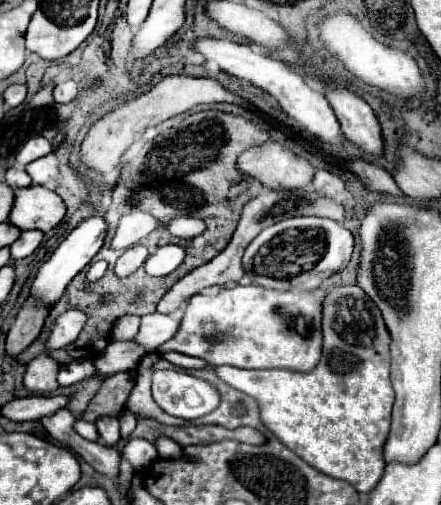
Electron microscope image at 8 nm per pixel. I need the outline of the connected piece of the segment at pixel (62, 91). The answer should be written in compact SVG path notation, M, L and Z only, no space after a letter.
M72 80L62 82L62 84L54 86L54 90L52 90L54 102L58 102L58 104L68 104L68 102L72 102L76 94L78 94L78 84L72 82Z

